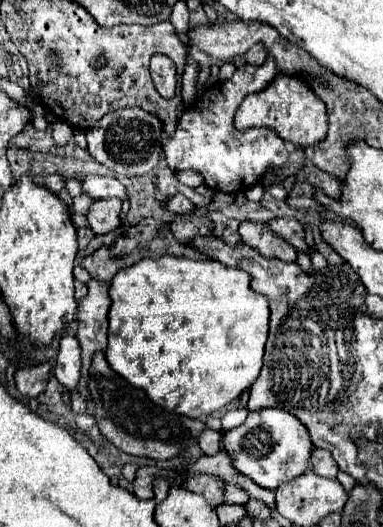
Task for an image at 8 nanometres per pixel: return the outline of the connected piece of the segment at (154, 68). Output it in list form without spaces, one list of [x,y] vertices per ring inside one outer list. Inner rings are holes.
[[[155,54],[151,60],[151,78],[157,88],[157,92],[163,98],[173,98],[175,96],[175,86],[177,86],[177,72],[173,60],[163,54]]]

